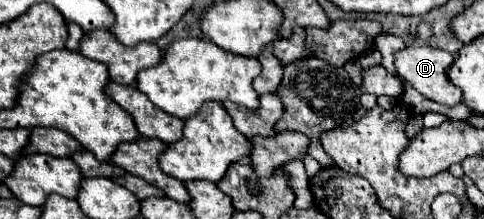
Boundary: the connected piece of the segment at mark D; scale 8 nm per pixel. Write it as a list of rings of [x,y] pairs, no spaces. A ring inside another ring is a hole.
[[[410,46],[396,54],[396,72],[424,98],[444,106],[456,106],[462,102],[462,90],[454,88],[448,78],[452,62],[454,56],[446,50]]]

